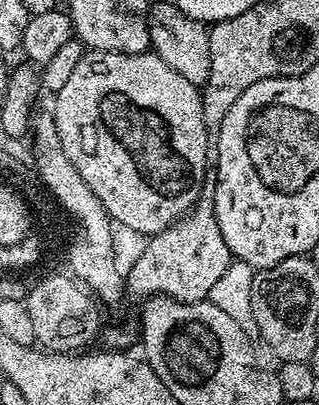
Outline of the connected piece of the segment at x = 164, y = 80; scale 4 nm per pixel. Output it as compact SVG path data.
M86 51L63 90L55 94L55 100L53 116L61 139L59 147L97 195L110 221L121 223L133 232L142 232L145 238L157 236L202 199L205 167L211 164L211 133L203 116L201 92L198 85L171 70L156 52Z

